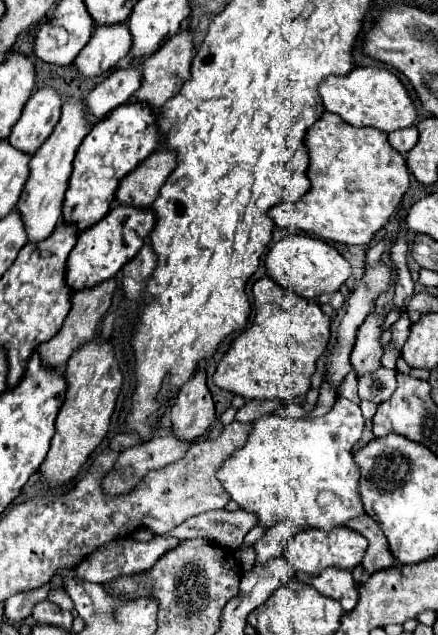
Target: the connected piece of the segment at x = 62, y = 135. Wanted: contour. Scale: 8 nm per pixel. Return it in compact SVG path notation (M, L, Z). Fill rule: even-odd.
M80 98L70 100L66 106L62 106L62 118L56 124L54 132L50 134L50 138L46 140L46 144L42 144L42 148L30 158L30 176L16 204L16 210L22 216L22 224L26 228L28 244L38 244L40 240L46 240L54 232L56 224L60 222L62 200L72 172L72 160L88 130L90 130L90 122L86 116L84 102Z

